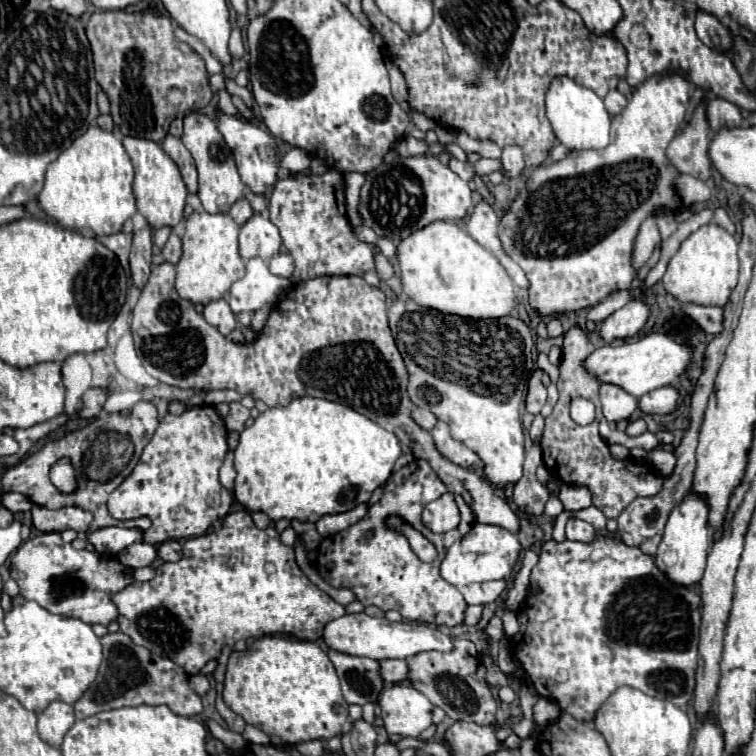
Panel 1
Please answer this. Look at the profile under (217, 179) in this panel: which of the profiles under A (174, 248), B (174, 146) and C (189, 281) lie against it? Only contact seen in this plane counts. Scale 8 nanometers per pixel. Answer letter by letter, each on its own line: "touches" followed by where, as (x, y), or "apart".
A: apart
B: touches (194, 162)
C: touches (217, 212)

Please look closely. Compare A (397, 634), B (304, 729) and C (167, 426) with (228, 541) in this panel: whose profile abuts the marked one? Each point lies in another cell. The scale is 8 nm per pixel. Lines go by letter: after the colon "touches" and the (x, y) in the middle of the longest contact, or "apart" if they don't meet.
A: touches (327, 622)
B: touches (285, 636)
C: touches (198, 535)

